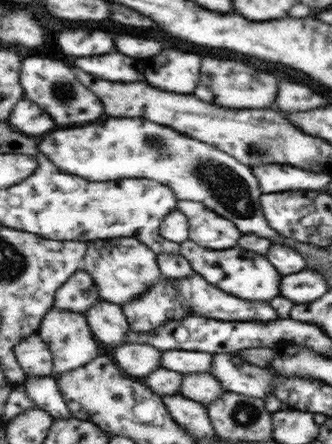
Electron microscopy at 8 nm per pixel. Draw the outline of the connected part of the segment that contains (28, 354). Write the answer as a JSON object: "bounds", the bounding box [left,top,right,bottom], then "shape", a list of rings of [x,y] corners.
{"bounds":[17,336,56,376],"shape":[[[32,336],[25,340],[22,345],[17,347],[17,356],[19,362],[29,376],[54,376],[56,370],[55,356],[52,353],[51,346],[40,336]]]}

